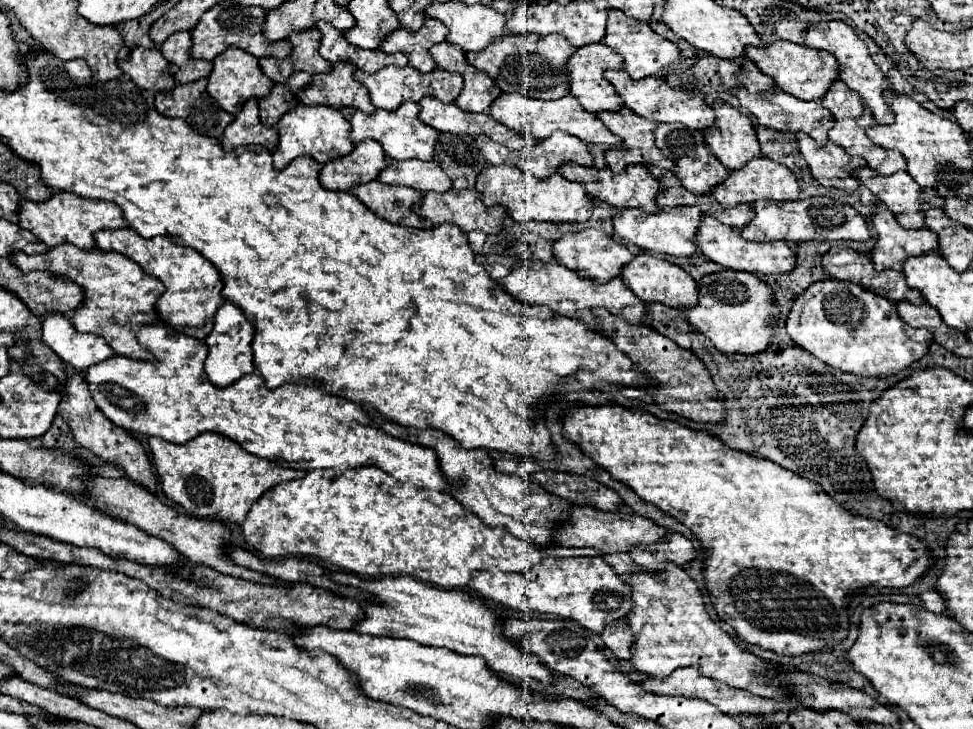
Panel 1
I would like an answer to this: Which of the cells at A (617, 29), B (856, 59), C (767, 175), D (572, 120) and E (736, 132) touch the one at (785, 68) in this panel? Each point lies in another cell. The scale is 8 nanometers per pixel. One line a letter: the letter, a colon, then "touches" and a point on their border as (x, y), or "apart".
A: apart
B: touches (828, 52)
C: apart
D: apart
E: apart

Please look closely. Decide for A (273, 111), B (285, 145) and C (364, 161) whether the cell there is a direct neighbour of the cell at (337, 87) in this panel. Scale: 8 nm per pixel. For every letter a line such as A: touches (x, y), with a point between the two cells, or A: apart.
A: touches (302, 87)
B: touches (317, 104)
C: apart

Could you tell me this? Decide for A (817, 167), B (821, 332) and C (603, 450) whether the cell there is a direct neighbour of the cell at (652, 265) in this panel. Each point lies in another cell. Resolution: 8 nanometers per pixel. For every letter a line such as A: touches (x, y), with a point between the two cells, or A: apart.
A: apart
B: apart
C: apart

